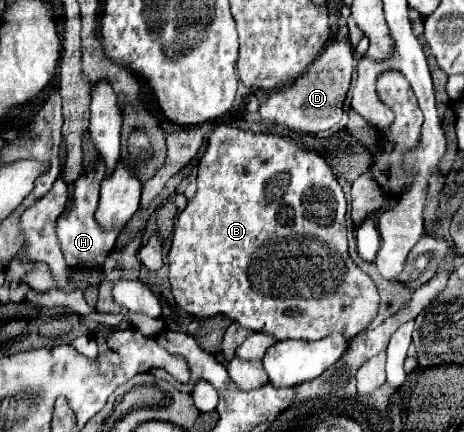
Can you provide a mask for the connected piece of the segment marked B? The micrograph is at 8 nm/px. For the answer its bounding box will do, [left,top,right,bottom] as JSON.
[168,125,380,341]

